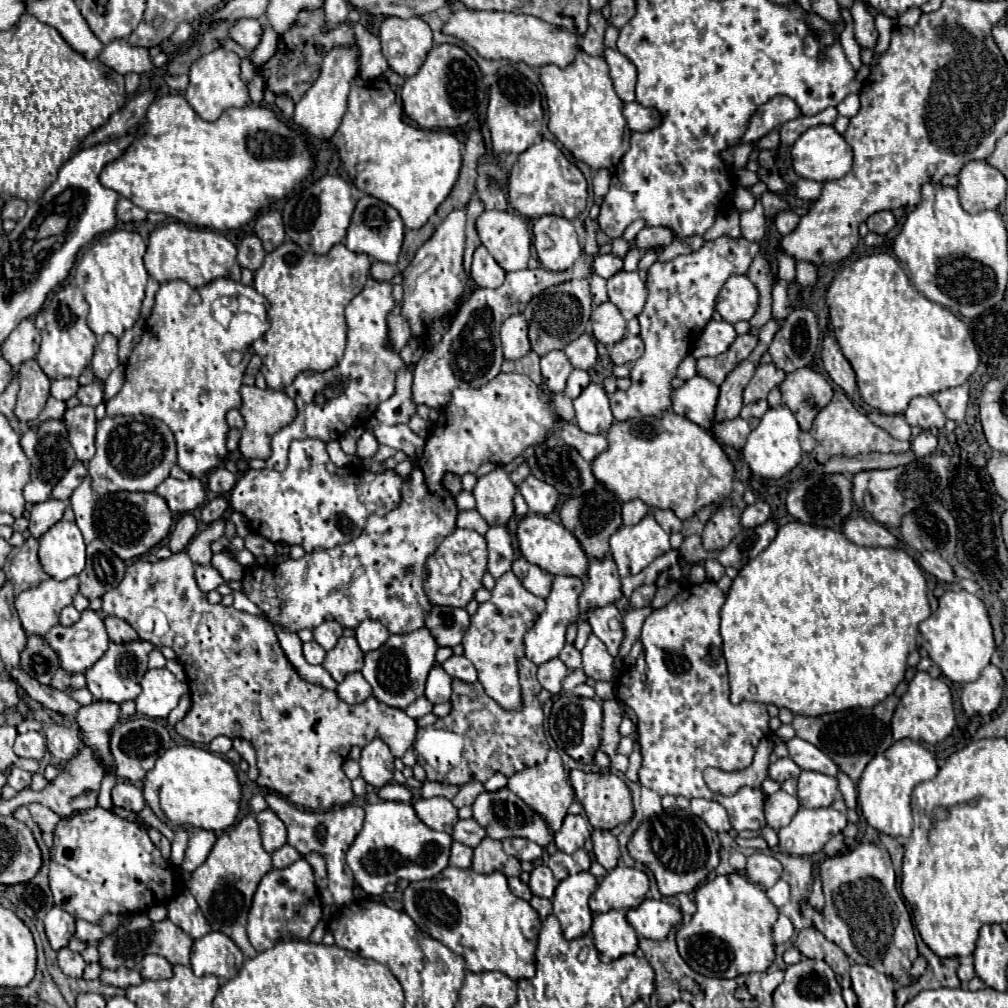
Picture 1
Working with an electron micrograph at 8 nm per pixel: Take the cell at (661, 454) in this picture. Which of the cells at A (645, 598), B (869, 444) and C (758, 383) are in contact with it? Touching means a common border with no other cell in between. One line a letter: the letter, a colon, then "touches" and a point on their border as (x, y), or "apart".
A: apart
B: apart
C: apart

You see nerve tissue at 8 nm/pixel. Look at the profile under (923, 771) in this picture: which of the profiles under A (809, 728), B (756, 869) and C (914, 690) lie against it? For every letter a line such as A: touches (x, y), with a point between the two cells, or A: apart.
A: touches (874, 757)
B: apart
C: touches (913, 739)

